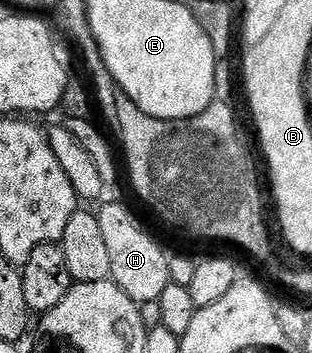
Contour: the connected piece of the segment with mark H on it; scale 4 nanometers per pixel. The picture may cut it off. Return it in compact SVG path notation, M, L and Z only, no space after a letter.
M119 201L116 203L102 203L99 208L97 208L96 214L98 220L100 221L100 229L104 232L104 246L108 248L108 258L112 261L112 273L110 274L110 279L117 287L120 288L121 291L127 295L132 302L137 303L139 305L143 303L156 303L159 301L161 294L164 293L164 289L167 289L170 285L170 261L167 255L167 252L162 252L162 247L160 244L157 243L156 240L150 236L150 231L148 228L145 227L144 224L141 223L140 220L137 219L136 216L133 215L132 212L129 211L128 208L125 207L125 202Z

